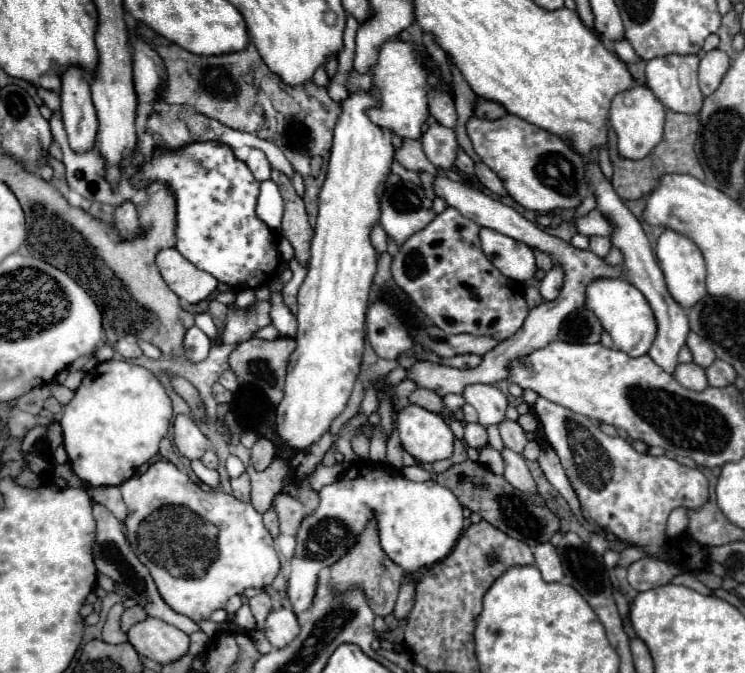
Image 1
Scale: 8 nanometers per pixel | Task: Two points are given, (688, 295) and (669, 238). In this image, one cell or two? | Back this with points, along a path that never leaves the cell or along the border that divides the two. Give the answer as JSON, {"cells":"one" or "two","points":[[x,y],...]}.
{"cells":"one","points":[[681,267]]}

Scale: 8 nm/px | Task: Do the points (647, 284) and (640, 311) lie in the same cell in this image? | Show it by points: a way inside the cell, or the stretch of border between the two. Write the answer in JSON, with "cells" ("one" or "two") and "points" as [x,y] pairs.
{"cells":"two","points":[[626,279],[643,293],[648,304],[651,305],[652,312],[655,314],[656,339],[652,342],[648,355]]}

